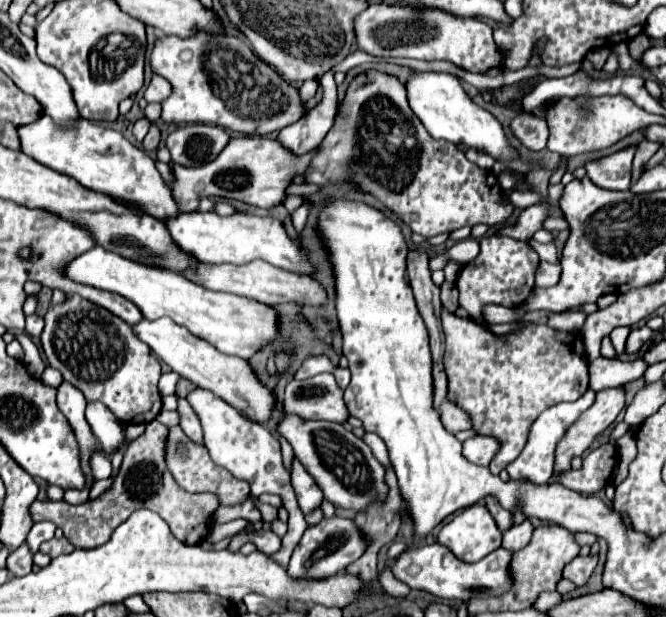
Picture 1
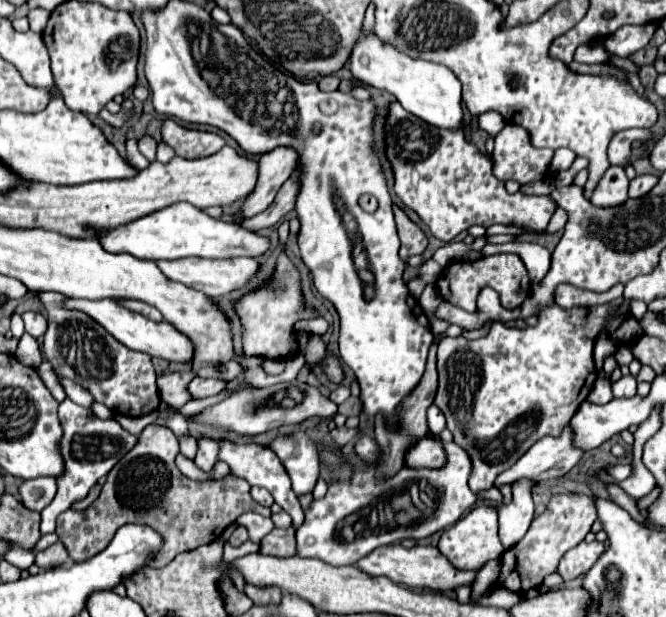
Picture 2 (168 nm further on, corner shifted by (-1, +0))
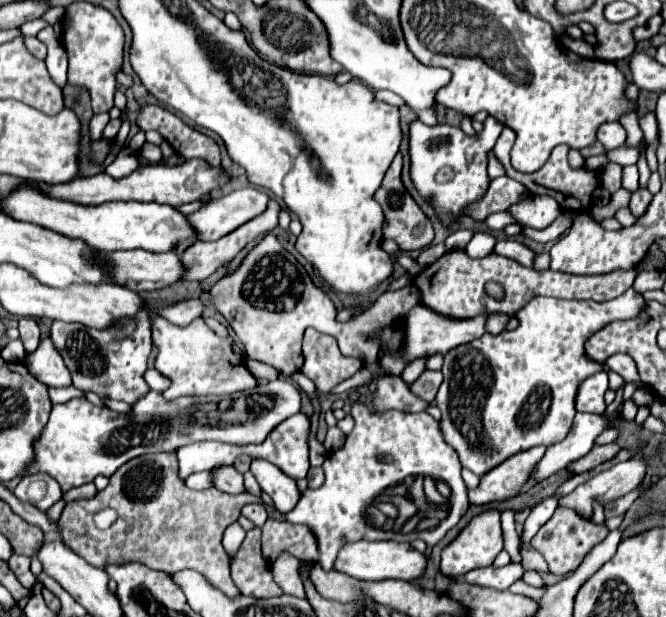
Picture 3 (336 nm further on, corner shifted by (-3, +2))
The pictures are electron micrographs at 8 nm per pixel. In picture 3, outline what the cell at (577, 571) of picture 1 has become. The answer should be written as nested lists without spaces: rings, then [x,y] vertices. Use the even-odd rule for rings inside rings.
[[[558,506],[556,512],[552,514],[552,518],[538,530],[538,534],[532,538],[532,546],[544,556],[544,560],[548,562],[548,568],[552,574],[558,574],[558,576],[566,576],[568,572],[574,572],[582,558],[598,544],[602,542],[606,536],[608,536],[608,528],[606,524],[594,524],[592,520],[580,516],[578,512],[570,510],[570,508],[564,508],[564,506]]]

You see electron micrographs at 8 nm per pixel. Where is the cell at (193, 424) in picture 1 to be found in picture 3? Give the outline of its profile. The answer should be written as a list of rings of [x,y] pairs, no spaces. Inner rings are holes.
[[[218,466],[212,470],[214,472],[214,486],[222,492],[228,494],[242,494],[246,492],[242,474],[234,470],[234,466]]]

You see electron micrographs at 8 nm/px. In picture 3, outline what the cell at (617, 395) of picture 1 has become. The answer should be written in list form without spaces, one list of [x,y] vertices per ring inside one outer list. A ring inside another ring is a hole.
[[[536,446],[524,452],[518,452],[486,472],[480,478],[480,484],[468,490],[470,504],[488,504],[494,500],[502,500],[504,496],[516,496],[524,482],[530,478],[532,466],[540,460],[546,452],[546,446]]]

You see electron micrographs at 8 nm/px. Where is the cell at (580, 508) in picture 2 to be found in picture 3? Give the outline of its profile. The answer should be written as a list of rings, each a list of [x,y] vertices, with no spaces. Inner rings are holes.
[[[636,456],[626,462],[618,462],[610,470],[596,474],[586,484],[580,484],[574,492],[560,500],[560,506],[576,508],[584,518],[592,518],[592,500],[600,500],[602,504],[616,500],[630,490],[634,490],[642,478],[646,476],[650,456]]]

